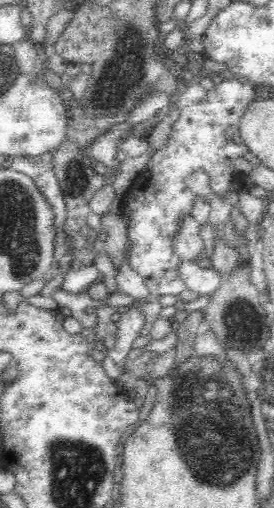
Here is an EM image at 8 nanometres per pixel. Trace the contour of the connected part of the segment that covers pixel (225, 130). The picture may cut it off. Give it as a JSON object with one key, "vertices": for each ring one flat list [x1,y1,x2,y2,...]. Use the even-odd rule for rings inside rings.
{"vertices":[[227,77,208,91,201,104,183,107,167,135,167,143,150,155,148,164,122,197,122,210,130,216,128,239,131,249,128,260,149,288,151,299,163,295,178,297,186,288,177,273,181,258,173,254,171,246,179,217,192,211,197,197,184,180,194,172,204,171,210,176,210,189,217,196,225,199,228,192,238,189,238,174,233,160,250,152,241,137,239,124,247,105,258,93,253,91,253,87,257,89,254,83,249,83,249,79]]}

